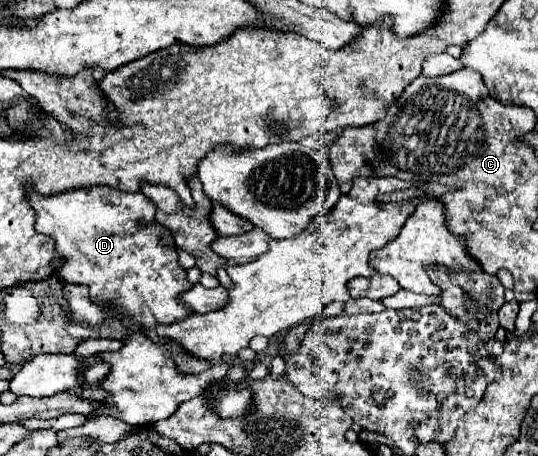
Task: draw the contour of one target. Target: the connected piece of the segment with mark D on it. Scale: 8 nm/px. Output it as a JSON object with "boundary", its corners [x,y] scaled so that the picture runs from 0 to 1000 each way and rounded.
{"boundary":[[[178,406],[126,414],[100,428],[67,423],[52,428],[52,441],[67,463],[67,511],[89,515],[100,529],[108,559],[115,564],[115,586],[108,590],[112,607],[123,621],[156,621],[175,664],[212,664],[216,678],[245,700],[245,708],[260,713],[286,752],[301,748],[290,730],[290,708],[323,708],[357,686],[331,660],[331,647],[349,638],[357,621],[346,612],[346,590],[335,586],[335,577],[327,572],[323,520],[312,502],[286,485],[290,450],[283,450],[283,441],[275,441],[268,423],[230,423],[212,410]]]}

